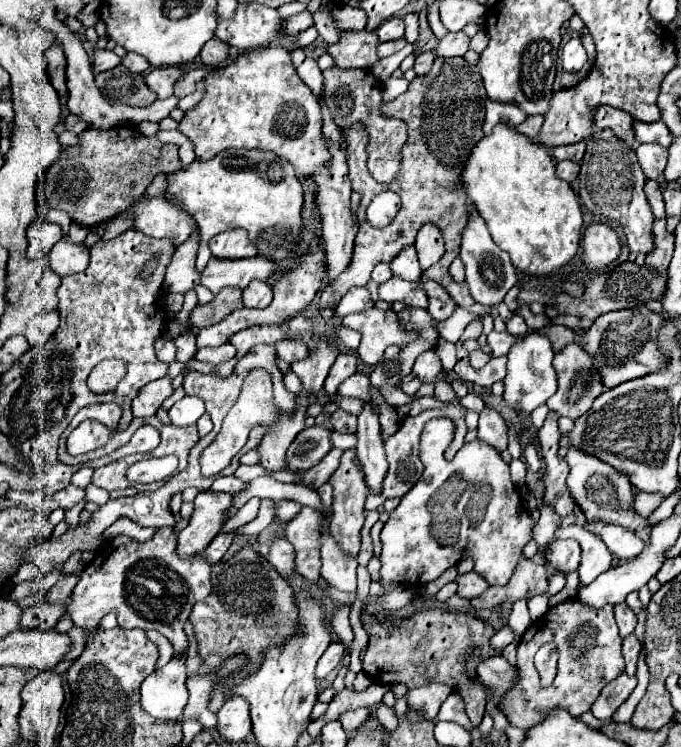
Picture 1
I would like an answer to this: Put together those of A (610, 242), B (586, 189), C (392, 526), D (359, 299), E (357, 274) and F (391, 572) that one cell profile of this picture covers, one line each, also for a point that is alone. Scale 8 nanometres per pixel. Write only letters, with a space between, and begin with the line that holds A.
A
B
C F
D
E

